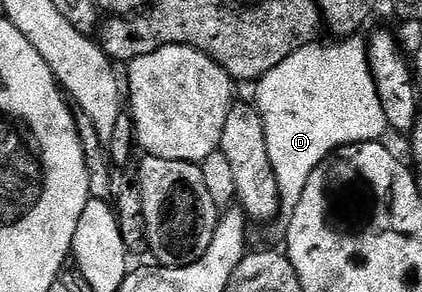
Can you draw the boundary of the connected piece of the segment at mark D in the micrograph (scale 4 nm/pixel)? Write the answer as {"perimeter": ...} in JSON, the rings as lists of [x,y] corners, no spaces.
{"perimeter":[[[356,35],[333,42],[330,45],[313,43],[300,48],[278,63],[273,71],[268,71],[254,87],[254,104],[262,119],[270,163],[278,182],[280,212],[270,227],[273,227],[270,233],[279,241],[285,238],[288,223],[304,194],[308,177],[318,164],[345,145],[383,140],[389,130],[377,87],[374,85],[373,73],[370,71],[367,42]]]}

